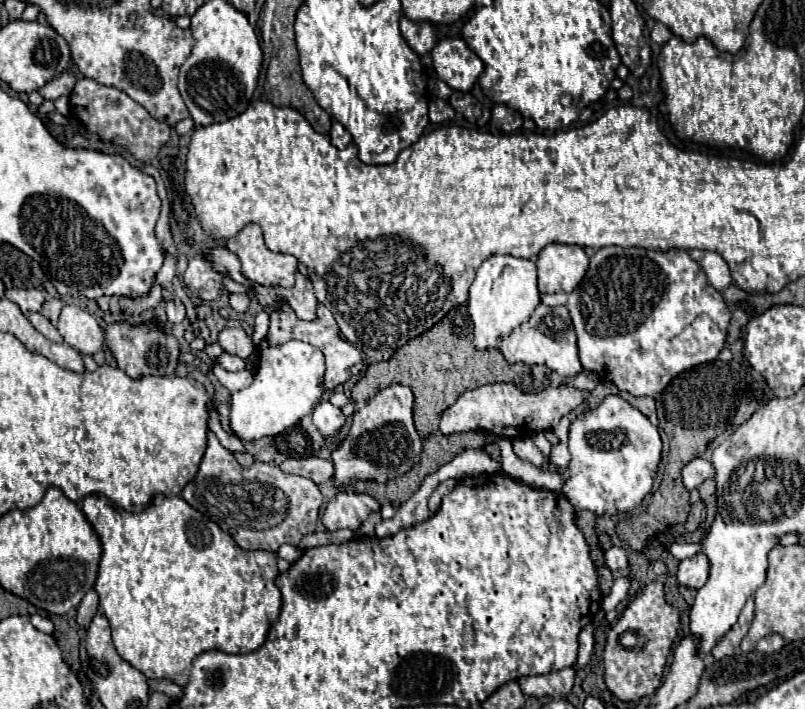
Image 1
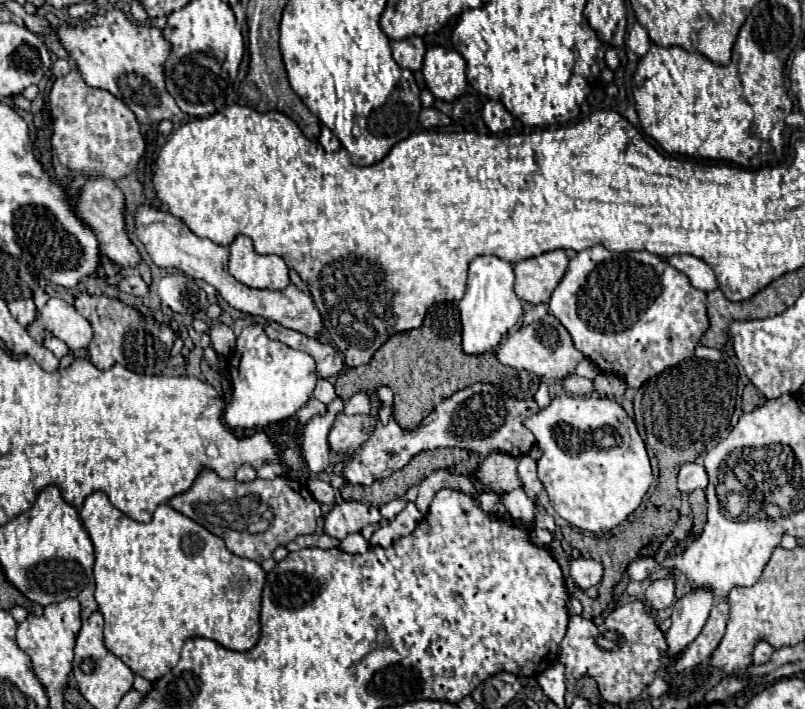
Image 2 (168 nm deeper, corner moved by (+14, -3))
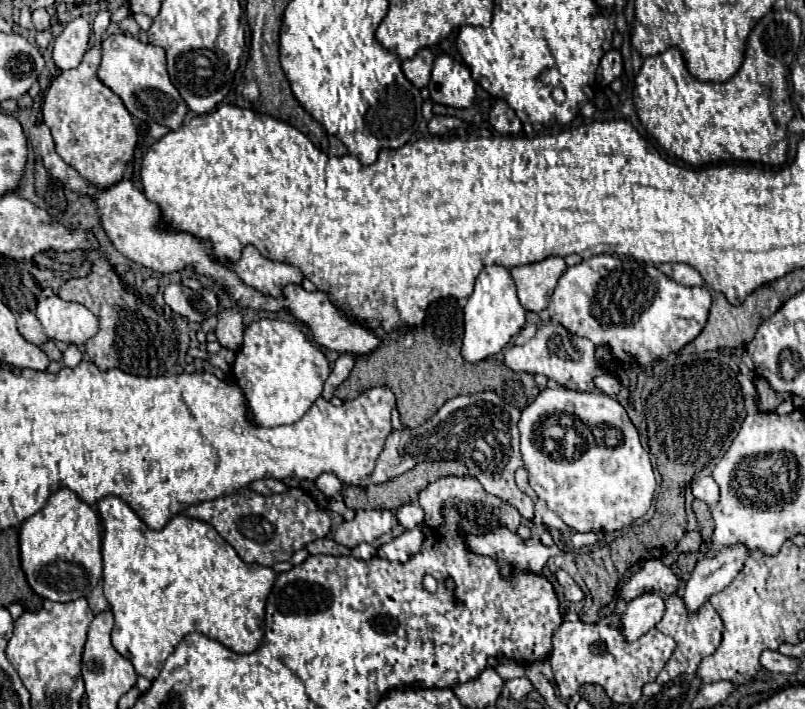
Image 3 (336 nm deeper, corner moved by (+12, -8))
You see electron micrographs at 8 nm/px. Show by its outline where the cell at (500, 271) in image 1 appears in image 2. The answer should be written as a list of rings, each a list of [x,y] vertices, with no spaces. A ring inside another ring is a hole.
[[[479,256],[471,262],[469,266],[469,278],[467,278],[467,290],[463,300],[459,302],[459,314],[462,326],[462,348],[465,354],[483,354],[501,342],[501,338],[519,322],[523,316],[523,302],[517,298],[515,290],[515,274],[513,274],[513,264],[507,260],[501,260],[497,256]]]

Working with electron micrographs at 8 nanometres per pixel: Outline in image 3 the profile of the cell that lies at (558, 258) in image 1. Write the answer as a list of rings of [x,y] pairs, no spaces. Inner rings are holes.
[[[547,257],[539,263],[511,267],[509,271],[515,281],[521,305],[527,311],[535,311],[535,313],[547,309],[549,297],[555,291],[555,285],[565,269],[567,265],[563,257]]]

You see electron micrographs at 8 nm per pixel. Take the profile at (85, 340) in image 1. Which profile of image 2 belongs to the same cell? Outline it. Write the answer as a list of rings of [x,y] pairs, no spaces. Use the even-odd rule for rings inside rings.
[[[51,298],[41,310],[41,320],[45,324],[45,330],[65,342],[71,352],[83,350],[91,342],[91,324],[75,310],[75,306],[67,304],[65,300]]]

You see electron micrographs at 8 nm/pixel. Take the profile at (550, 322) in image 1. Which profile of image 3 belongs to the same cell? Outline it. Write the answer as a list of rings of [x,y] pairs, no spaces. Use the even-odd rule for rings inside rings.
[[[549,323],[541,329],[537,329],[535,337],[525,345],[511,345],[503,351],[505,365],[513,371],[525,371],[531,375],[545,375],[547,379],[557,381],[563,387],[575,389],[575,391],[593,391],[593,379],[597,375],[609,373],[595,357],[595,345],[587,341],[587,337],[579,337],[569,333],[563,325]]]

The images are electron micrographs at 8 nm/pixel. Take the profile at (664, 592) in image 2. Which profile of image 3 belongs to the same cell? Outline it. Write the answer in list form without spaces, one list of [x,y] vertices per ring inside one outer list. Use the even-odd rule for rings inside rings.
[[[645,593],[627,603],[627,609],[621,615],[619,631],[627,643],[637,641],[649,629],[653,629],[665,613],[663,597],[657,593]]]

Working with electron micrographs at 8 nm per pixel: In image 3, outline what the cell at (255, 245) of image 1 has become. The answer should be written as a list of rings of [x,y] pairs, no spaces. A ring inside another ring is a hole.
[[[247,245],[243,249],[243,255],[233,265],[233,269],[247,287],[253,287],[267,297],[283,297],[285,285],[301,285],[303,281],[303,273],[299,267],[281,261],[271,261],[263,257],[253,245]]]

